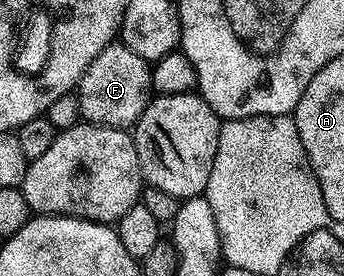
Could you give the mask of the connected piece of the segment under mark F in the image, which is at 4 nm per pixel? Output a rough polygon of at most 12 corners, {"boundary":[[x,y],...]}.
{"boundary":[[102,50],[77,87],[79,117],[134,127],[153,97],[149,63]]}

